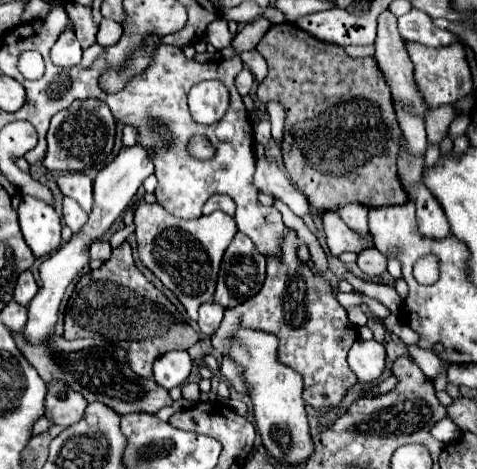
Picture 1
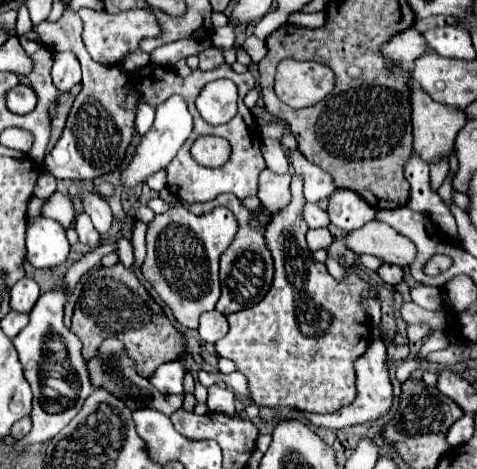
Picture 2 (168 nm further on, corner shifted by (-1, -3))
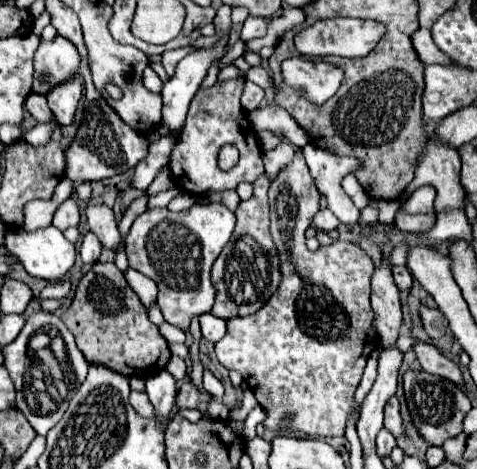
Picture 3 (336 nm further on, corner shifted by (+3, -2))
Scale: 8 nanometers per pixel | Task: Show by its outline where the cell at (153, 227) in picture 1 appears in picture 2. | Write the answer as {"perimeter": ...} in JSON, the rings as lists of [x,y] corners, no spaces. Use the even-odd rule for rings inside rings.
{"perimeter":[[[173,206],[165,214],[157,214],[149,222],[143,278],[171,308],[175,320],[183,328],[197,328],[199,316],[215,308],[221,294],[219,256],[233,242],[235,232],[237,232],[237,220],[233,212],[227,208],[215,208],[207,214],[195,216],[183,206]]]}

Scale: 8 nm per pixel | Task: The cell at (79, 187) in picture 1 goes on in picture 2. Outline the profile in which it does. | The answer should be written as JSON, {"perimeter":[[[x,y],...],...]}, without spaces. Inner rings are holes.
{"perimeter":[[[83,190],[83,208],[91,216],[97,232],[107,234],[111,228],[111,222],[113,222],[113,212],[111,212],[107,200],[101,198],[97,192]]]}

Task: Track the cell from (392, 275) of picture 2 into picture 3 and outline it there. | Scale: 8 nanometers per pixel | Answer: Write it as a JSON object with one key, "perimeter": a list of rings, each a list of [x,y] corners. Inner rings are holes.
{"perimeter":[[[405,265],[393,267],[393,279],[395,279],[395,285],[397,285],[401,291],[409,291],[409,289],[411,289],[413,275],[411,275],[411,271],[409,271]]]}

